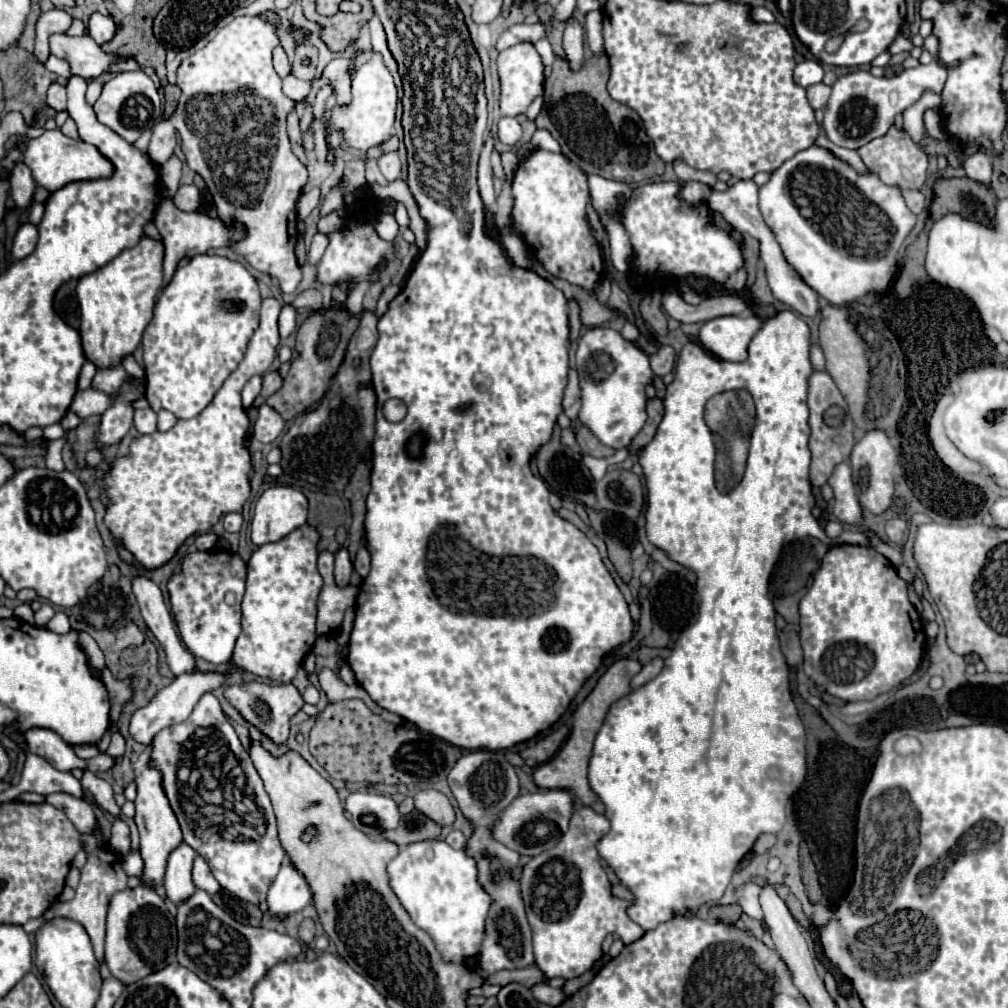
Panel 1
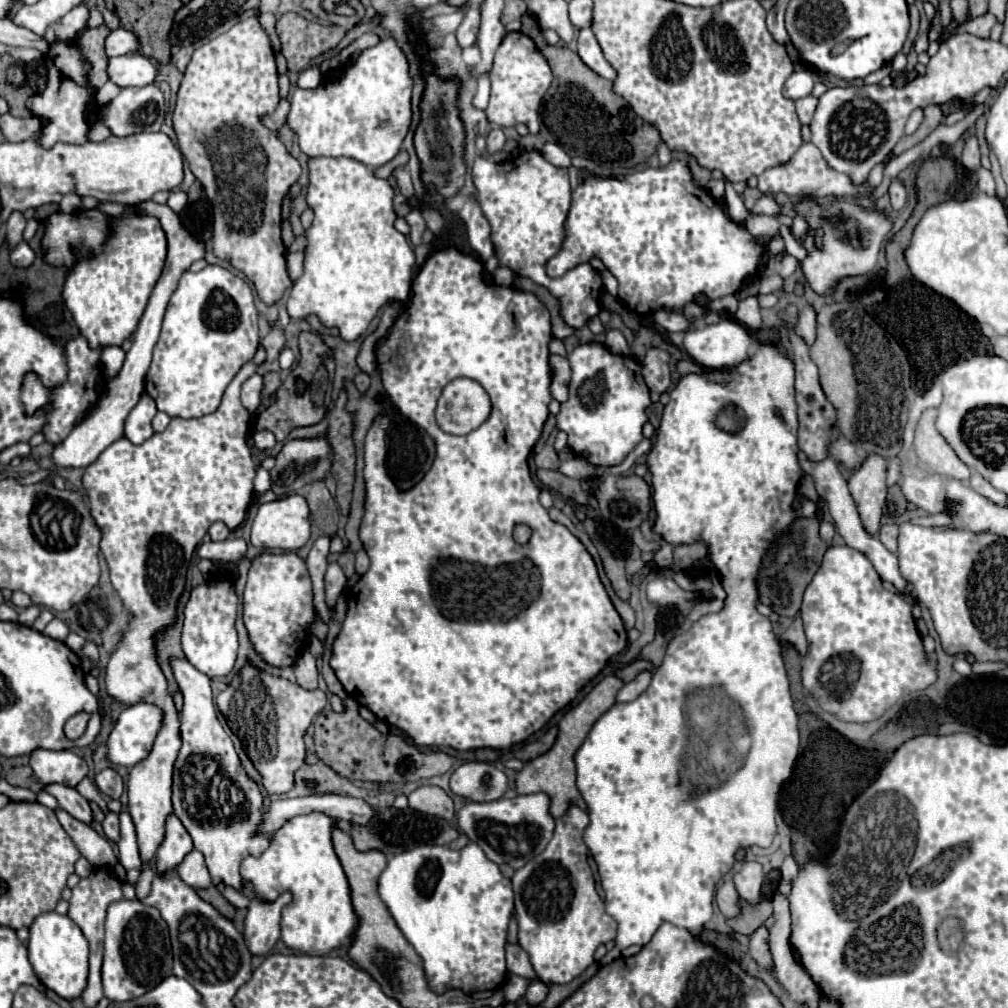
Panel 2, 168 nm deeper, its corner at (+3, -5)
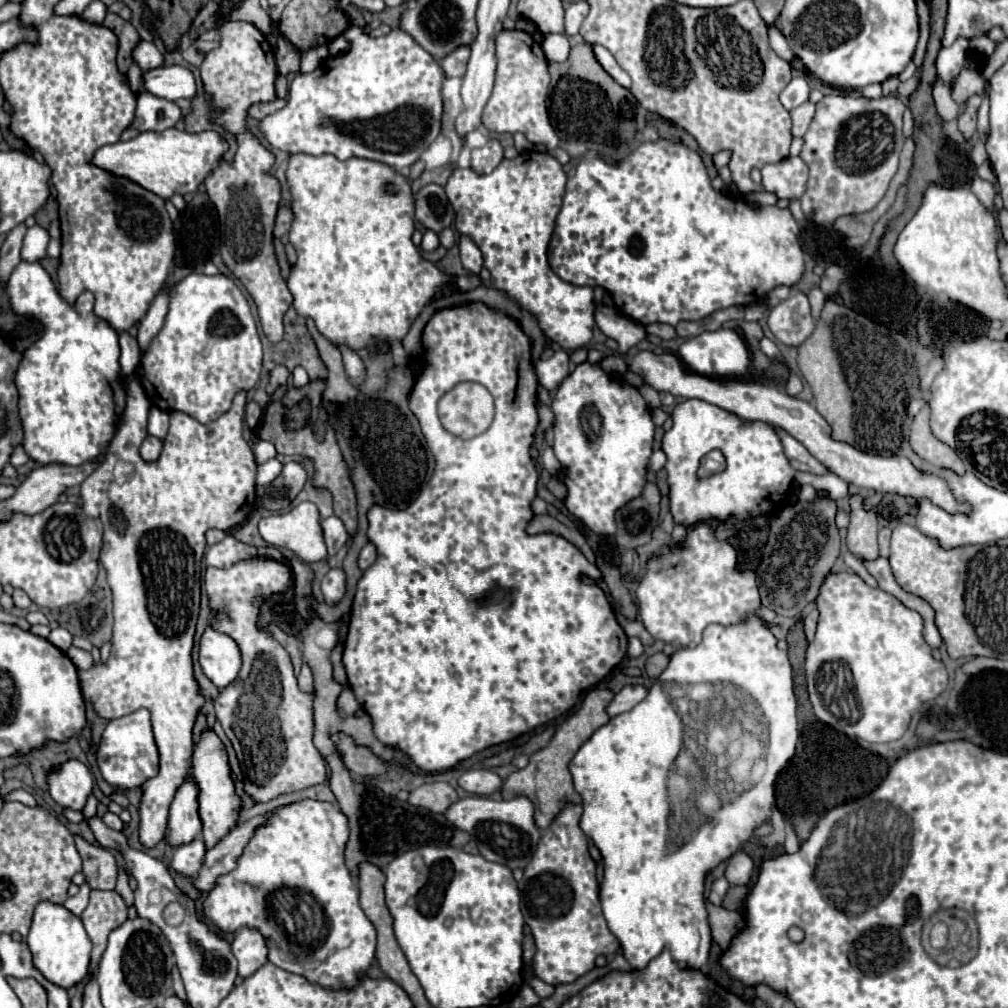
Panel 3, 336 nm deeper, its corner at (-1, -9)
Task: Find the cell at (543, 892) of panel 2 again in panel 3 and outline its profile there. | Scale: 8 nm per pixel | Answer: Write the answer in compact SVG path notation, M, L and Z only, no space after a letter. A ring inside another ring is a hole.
M567 803L559 817L545 829L535 857L525 867L519 883L521 911L535 937L537 953L533 971L549 985L573 983L595 967L597 955L619 951L619 939L609 931L599 905L599 883L595 861L587 849L587 837L579 827L581 805Z

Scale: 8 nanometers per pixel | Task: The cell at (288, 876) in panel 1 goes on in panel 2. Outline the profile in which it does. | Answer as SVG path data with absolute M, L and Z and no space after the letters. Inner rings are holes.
M291 893L275 899L275 905L263 905L263 901L251 899L249 913L245 919L245 939L253 955L267 955L279 939L281 911L291 905Z

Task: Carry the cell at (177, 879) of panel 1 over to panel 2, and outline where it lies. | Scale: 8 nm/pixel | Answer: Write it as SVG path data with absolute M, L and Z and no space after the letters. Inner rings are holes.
M169 815L165 841L157 851L157 873L163 873L163 869L175 871L179 867L179 861L183 861L183 857L191 853L191 849L193 849L193 843L189 833L185 831L185 827L179 823L175 815Z

